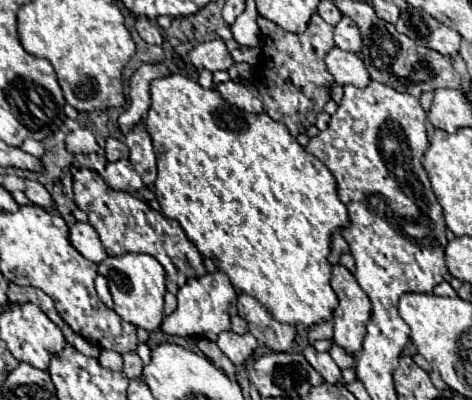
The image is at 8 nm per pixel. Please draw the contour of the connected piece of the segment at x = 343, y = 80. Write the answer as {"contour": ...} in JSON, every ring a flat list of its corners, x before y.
{"contour":[[333,48,327,54,325,64,327,64,327,70,333,74,333,78,339,86,353,84,357,88,365,88,371,82,367,68,357,54,345,52,341,48]]}

